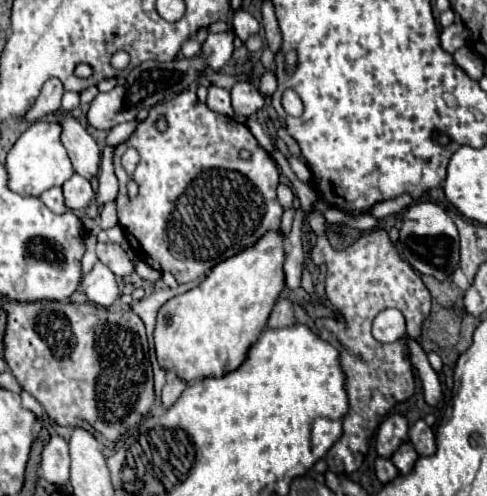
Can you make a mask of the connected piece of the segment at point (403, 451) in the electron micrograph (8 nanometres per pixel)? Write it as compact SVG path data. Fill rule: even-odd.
M405 442L403 446L399 446L399 450L395 450L395 454L391 456L391 462L399 470L399 474L409 474L411 472L411 466L415 464L417 458L419 458L419 454L411 446L411 442Z

